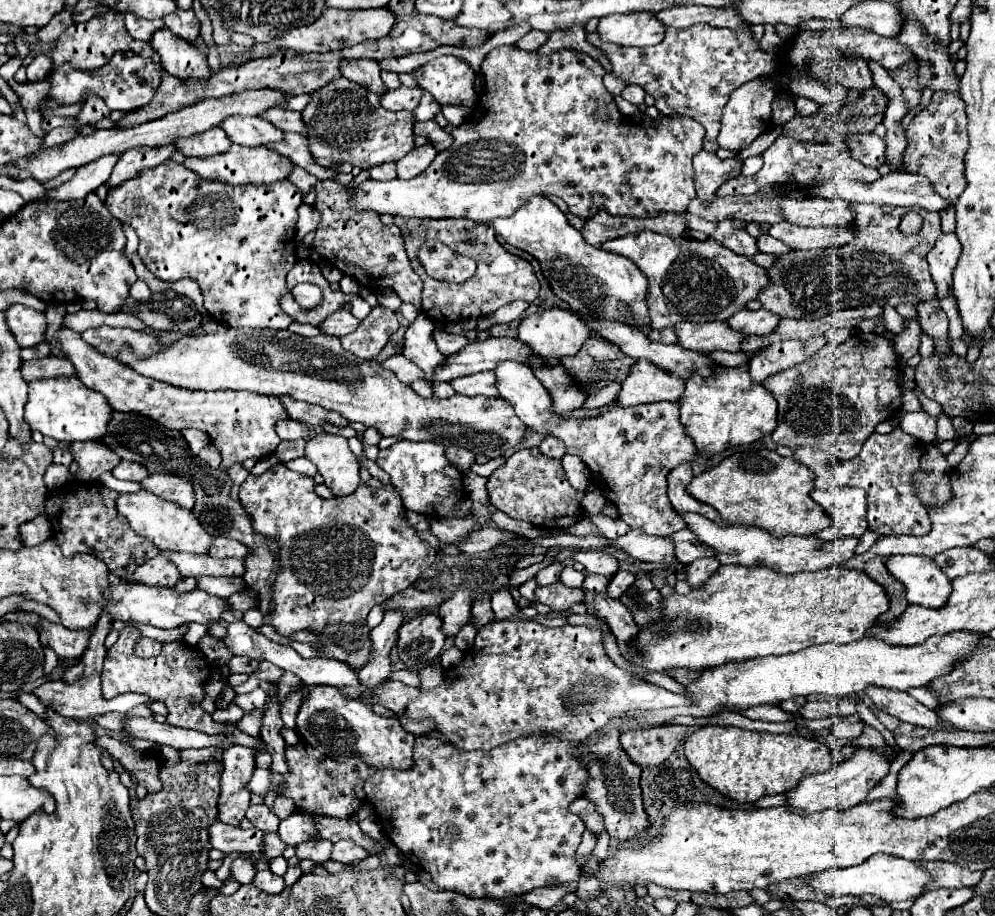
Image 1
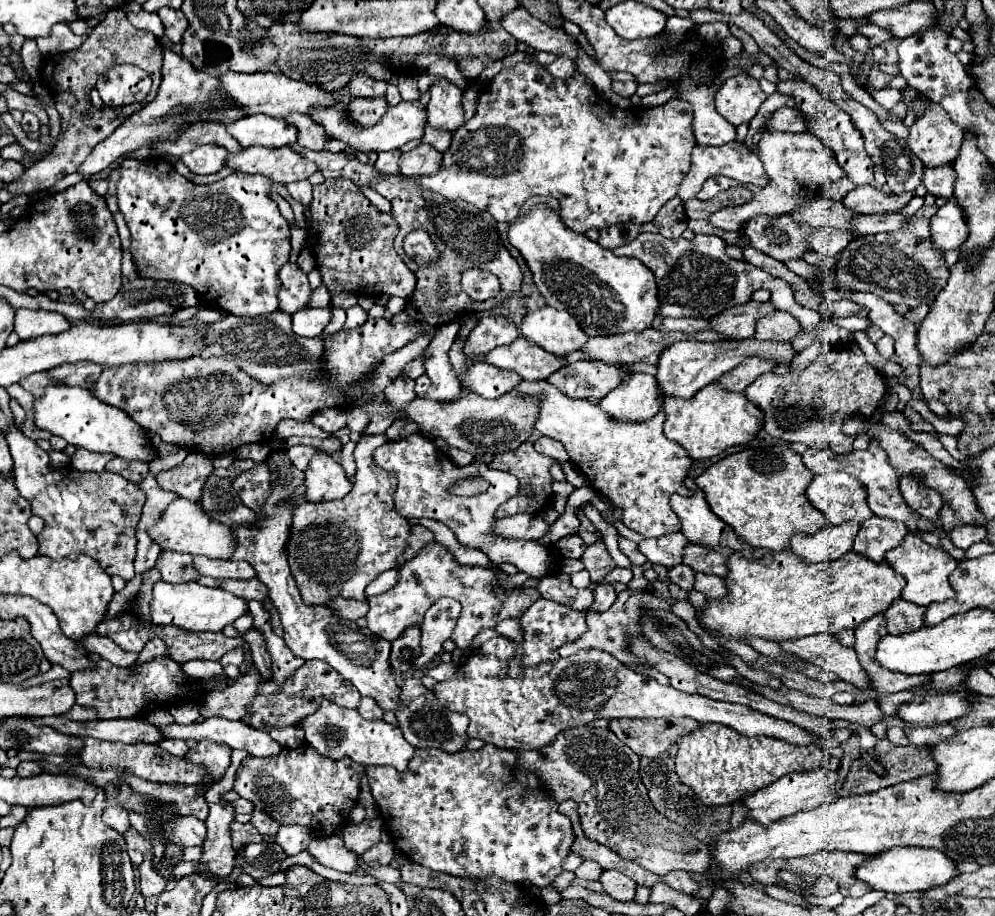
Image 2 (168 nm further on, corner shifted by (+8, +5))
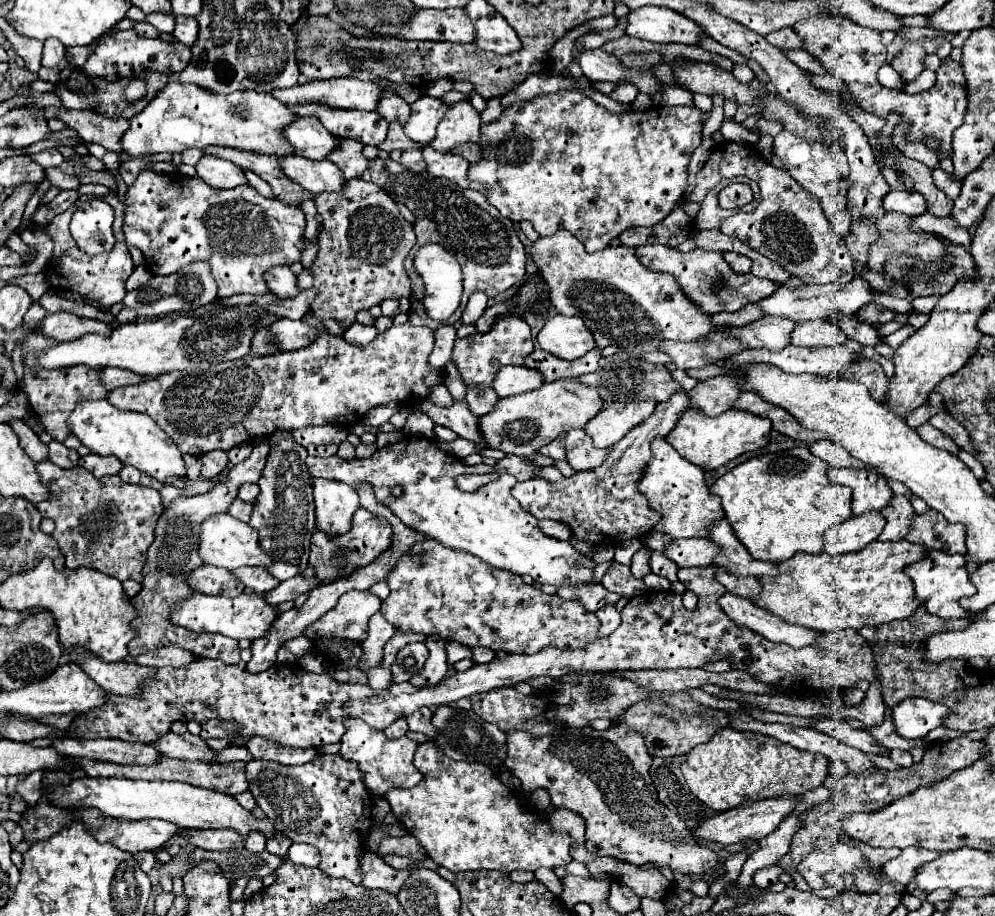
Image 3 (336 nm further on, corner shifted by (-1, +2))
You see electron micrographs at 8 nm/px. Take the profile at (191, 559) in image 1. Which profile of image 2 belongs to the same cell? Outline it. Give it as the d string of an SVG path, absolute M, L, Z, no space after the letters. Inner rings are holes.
M194 558L196 568L204 576L212 578L236 578L236 580L252 580L256 578L254 568L242 560L210 560L210 558Z

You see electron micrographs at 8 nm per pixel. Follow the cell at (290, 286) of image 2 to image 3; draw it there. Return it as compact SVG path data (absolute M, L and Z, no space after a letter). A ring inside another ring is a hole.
M285 265L269 269L265 273L265 281L267 281L271 293L277 295L279 299L293 299L301 293L299 283L297 283L297 275Z

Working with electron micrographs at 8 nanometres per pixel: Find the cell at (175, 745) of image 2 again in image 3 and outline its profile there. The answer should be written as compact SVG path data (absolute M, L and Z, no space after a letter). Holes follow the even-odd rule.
M230 745L227 748L219 751L215 759L219 763L231 762L231 761L244 761L249 762L253 759L245 746L233 746Z

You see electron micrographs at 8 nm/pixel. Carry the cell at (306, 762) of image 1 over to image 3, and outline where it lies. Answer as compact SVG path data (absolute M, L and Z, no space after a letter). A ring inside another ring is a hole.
M339 753L335 755L321 755L313 761L299 765L299 767L287 767L281 763L261 761L253 759L247 763L247 781L249 781L249 793L253 793L257 805L265 811L269 819L273 819L273 825L279 833L285 833L291 841L305 841L319 849L321 863L319 869L329 877L343 877L351 883L361 883L361 871L359 871L359 855L365 851L363 843L367 839L367 833L371 829L371 795L365 789L361 769L353 761L343 759Z

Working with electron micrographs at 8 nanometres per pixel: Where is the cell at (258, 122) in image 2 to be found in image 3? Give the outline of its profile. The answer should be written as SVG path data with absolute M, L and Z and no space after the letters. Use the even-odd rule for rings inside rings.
M317 117L295 119L283 129L283 137L287 137L291 143L295 155L305 155L309 159L325 159L325 155L339 143L339 137L329 133L321 121L317 121Z

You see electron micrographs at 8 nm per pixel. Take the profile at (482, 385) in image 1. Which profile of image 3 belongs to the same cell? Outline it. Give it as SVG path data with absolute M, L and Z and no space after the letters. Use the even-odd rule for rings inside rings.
M505 367L497 371L497 377L493 379L491 387L497 391L499 397L511 397L539 389L541 385L543 385L543 375L539 371L527 367Z

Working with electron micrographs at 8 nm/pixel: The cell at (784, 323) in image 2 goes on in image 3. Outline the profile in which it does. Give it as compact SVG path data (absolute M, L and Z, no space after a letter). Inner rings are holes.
M801 321L791 333L791 343L797 347L825 347L841 345L845 333L831 321Z

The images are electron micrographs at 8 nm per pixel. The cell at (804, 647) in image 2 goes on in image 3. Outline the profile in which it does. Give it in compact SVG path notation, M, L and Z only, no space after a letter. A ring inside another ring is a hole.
M727 591L719 597L717 603L721 605L721 609L725 611L725 615L731 621L763 635L765 639L769 639L773 643L785 643L793 649L801 649L801 647L817 643L817 637L819 637L817 631L785 623L777 615L755 607L751 603L751 599L747 599L747 597L733 595Z

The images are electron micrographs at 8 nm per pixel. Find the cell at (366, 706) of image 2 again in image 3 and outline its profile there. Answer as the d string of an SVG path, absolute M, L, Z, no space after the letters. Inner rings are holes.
M399 717L397 721L393 721L393 723L385 729L385 735L387 735L389 739L397 739L397 737L401 737L401 735L405 735L405 733L407 733L407 723L405 723L403 717Z

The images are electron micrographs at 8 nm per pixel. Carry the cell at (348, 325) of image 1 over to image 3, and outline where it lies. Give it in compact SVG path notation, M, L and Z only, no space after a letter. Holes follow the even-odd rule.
M277 319L273 323L273 329L271 331L275 333L275 341L279 343L279 347L283 351L301 349L301 347L309 345L309 341L313 341L313 337L317 337L317 329L313 329L303 319L299 319L299 321Z

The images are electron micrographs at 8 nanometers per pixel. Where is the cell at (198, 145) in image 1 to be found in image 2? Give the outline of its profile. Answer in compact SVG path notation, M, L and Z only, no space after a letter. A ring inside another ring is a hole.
M198 146L196 150L182 156L182 162L190 168L192 174L216 174L226 164L226 150L220 150L220 146Z

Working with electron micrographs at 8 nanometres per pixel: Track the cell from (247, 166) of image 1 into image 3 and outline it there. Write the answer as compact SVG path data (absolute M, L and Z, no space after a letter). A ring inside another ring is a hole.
M299 155L289 157L277 157L281 171L285 177L289 177L293 183L299 183L309 193L331 193L339 191L345 183L341 169L331 161L313 161Z

